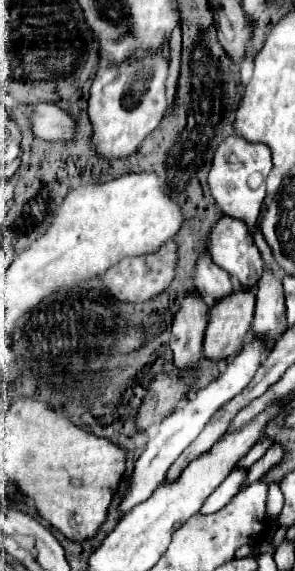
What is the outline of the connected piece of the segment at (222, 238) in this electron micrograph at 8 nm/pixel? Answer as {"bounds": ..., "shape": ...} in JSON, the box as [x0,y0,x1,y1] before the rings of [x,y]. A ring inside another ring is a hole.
{"bounds":[211,216,263,290],"shape":[[[223,216],[219,220],[219,226],[215,226],[215,232],[211,232],[211,258],[217,266],[221,266],[231,278],[237,280],[237,284],[243,290],[255,290],[257,282],[263,274],[263,260],[261,254],[253,242],[251,232],[247,230],[245,222],[239,222],[237,218]]]}

